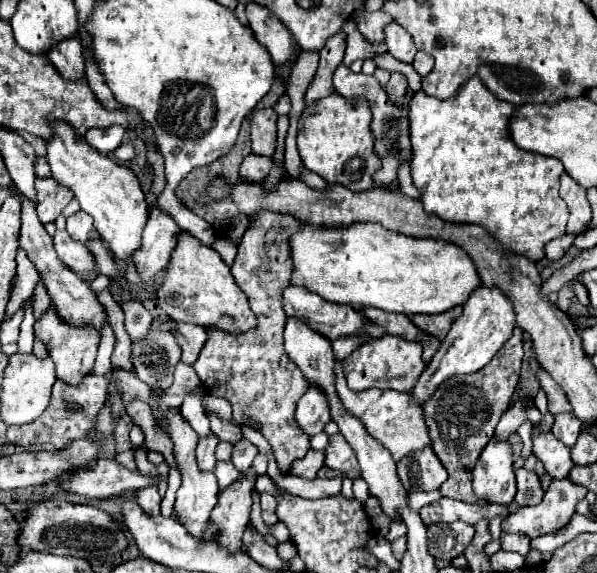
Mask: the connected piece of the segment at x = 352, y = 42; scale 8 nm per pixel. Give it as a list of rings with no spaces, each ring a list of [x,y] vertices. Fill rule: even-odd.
[[[348,19],[344,23],[344,29],[342,31],[346,33],[346,55],[344,55],[344,61],[342,61],[344,65],[354,63],[356,59],[362,59],[362,61],[374,59],[374,57],[386,53],[386,49],[388,49],[384,43],[380,43],[380,45],[368,43],[364,39],[364,35],[356,29],[356,23],[352,19]]]

